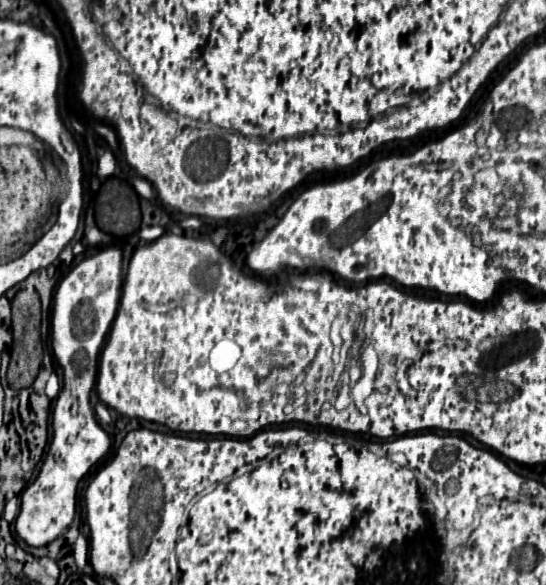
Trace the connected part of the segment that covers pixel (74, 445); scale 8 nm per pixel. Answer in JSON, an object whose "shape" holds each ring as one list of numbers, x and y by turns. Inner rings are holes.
{"shape":[[116,247,98,251,68,271,54,293,52,351,64,371,64,387,52,411,52,443,40,473,22,493,16,533,30,547,44,547,58,539,72,523,76,511,76,487,88,469,110,449,110,437,94,419,90,391,96,383,98,355,116,317,122,289,122,253]]}

